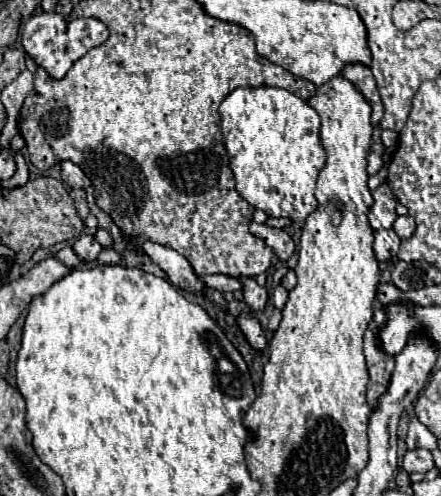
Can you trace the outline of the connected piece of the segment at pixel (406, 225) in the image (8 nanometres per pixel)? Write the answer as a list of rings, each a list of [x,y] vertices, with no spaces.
[[[405,215],[405,217],[397,217],[395,223],[393,223],[393,229],[395,233],[401,237],[401,239],[407,239],[413,235],[415,231],[415,219],[411,215]]]

